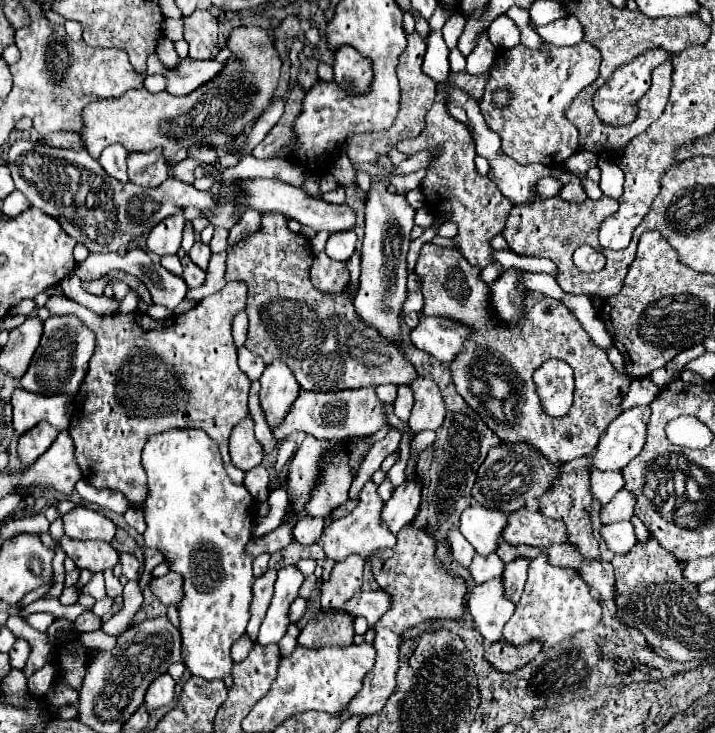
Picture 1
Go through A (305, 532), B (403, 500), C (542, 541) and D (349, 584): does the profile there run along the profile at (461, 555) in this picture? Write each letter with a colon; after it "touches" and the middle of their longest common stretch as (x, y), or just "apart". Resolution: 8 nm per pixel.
A: apart
B: apart
C: apart
D: apart

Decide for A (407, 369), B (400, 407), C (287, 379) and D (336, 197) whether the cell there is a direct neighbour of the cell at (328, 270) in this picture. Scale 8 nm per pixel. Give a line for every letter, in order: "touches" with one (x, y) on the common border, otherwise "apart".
A: touches (317, 286)
B: apart
C: apart
D: apart

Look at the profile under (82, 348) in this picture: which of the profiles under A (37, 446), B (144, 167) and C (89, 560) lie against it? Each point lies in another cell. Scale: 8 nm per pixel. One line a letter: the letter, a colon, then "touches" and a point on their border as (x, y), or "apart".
A: apart
B: apart
C: apart

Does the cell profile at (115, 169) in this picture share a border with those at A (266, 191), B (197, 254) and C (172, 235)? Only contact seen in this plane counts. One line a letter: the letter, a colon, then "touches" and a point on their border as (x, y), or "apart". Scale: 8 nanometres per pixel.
A: touches (109, 174)
B: apart
C: apart

